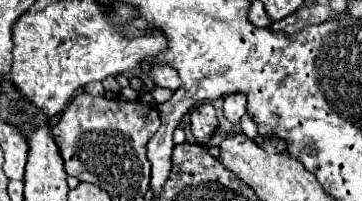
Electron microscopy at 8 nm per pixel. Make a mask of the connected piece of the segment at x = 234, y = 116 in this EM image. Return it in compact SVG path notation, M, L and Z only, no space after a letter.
M228 94L224 100L224 114L232 124L240 124L240 118L246 114L246 94Z

